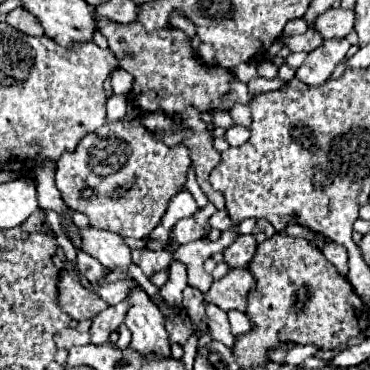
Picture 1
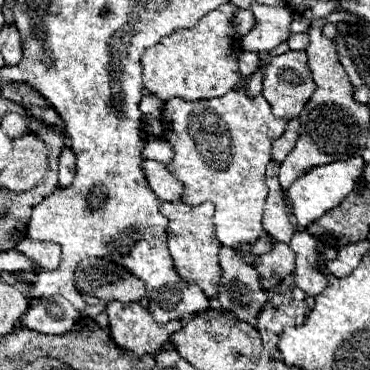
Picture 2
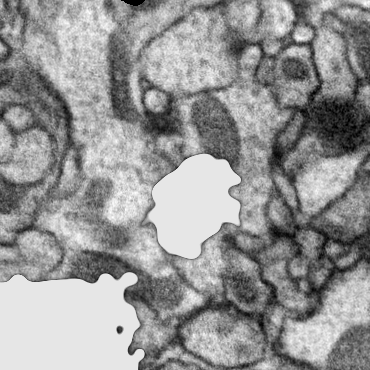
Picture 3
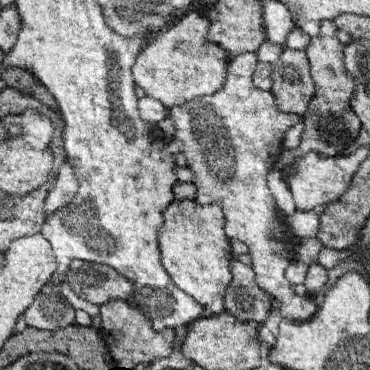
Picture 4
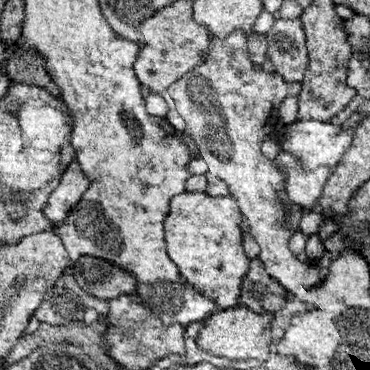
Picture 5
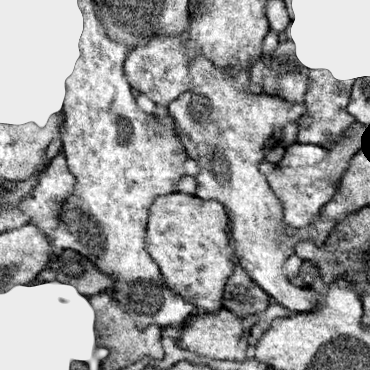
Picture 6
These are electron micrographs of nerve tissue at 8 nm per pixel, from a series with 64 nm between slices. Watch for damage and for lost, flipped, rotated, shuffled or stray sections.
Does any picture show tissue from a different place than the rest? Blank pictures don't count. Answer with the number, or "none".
1

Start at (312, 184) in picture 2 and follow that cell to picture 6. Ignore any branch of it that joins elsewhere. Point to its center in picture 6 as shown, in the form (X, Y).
(297, 154)

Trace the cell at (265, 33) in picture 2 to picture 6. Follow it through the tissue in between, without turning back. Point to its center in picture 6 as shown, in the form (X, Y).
(276, 11)

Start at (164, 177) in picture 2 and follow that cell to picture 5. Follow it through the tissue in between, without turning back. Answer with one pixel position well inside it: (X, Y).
(199, 183)

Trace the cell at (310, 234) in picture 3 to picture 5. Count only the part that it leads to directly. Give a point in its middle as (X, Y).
(310, 224)

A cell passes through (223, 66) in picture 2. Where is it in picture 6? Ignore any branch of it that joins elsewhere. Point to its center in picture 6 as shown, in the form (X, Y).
(161, 72)

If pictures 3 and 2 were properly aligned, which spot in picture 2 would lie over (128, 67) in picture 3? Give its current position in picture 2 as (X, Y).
(124, 74)

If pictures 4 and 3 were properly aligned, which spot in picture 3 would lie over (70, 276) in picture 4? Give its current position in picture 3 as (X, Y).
(74, 268)

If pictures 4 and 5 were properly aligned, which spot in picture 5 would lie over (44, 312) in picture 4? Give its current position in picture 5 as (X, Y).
(56, 308)

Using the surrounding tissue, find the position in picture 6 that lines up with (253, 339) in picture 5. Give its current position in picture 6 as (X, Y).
(232, 342)

